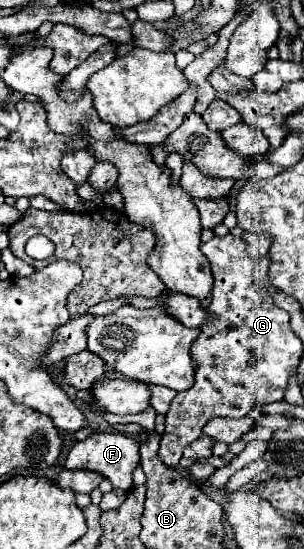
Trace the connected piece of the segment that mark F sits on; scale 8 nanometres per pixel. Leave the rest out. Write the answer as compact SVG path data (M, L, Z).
M98 432L82 442L78 442L68 458L66 458L66 468L86 468L86 470L94 470L94 472L100 472L102 476L106 476L114 488L120 488L120 490L130 490L132 488L132 470L138 466L140 462L140 454L138 454L138 444L124 436L124 434L106 434L106 432Z

